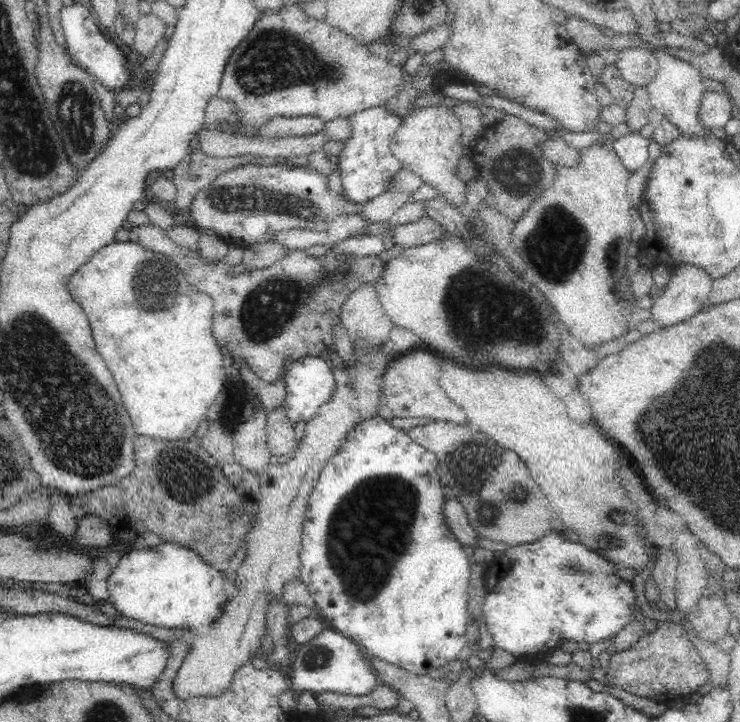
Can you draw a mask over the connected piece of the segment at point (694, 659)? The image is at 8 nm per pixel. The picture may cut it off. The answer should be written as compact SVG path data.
M667 621L659 622L659 629L655 633L645 634L632 648L628 648L624 652L618 652L618 654L612 654L609 666L608 681L614 687L622 688L622 690L626 690L628 694L634 694L634 696L646 697L652 700L658 699L661 702L698 692L700 686L709 683L711 678L708 665L692 644L686 628Z

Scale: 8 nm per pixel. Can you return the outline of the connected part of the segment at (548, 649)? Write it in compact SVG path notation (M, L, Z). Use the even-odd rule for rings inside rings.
M546 533L532 543L502 547L500 560L486 566L486 597L481 620L492 637L495 648L510 652L516 660L533 663L558 649L562 642L598 644L613 639L626 624L639 620L634 615L637 581L624 581L616 575L614 563L592 549L590 543L575 542L564 534Z

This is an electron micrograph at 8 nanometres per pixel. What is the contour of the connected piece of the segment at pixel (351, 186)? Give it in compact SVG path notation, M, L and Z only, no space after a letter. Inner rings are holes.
M383 105L362 110L350 116L352 136L345 142L345 149L337 168L349 201L361 206L386 192L391 185L391 178L402 167L391 149L392 140L402 122L398 118L400 116L390 116L385 112Z

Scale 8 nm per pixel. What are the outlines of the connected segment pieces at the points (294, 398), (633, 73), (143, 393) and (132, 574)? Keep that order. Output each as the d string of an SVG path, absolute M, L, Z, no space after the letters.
M304 357L282 374L285 383L285 409L293 423L306 424L334 394L334 379L326 357Z
M646 48L623 50L619 52L618 58L616 66L620 68L622 76L634 86L646 86L658 69L656 58Z
M114 240L112 243L103 246L76 274L72 274L72 278L70 278L68 283L68 290L74 302L80 304L80 308L84 308L84 312L88 316L88 322L90 322L90 328L92 328L92 336L94 336L94 342L96 342L96 350L102 356L102 360L106 362L108 370L112 372L112 378L116 382L116 388L118 388L118 394L122 398L122 404L124 404L124 408L126 408L126 412L130 416L132 428L136 432L135 435L170 441L191 440L199 424L205 418L207 410L228 387L224 357L221 350L217 347L211 331L214 314L213 300L207 294L201 293L193 284L190 284L172 259L162 253L143 249L132 241L124 243Z
M162 542L153 549L132 549L129 553L121 556L121 559L117 561L116 568L113 568L111 574L107 577L107 590L109 594L108 600L112 603L114 610L116 610L116 612L120 612L124 618L136 618L136 620L151 624L153 627L160 626L162 628L183 628L187 633L192 632L192 630L205 632L207 626L210 626L213 618L220 612L219 606L223 603L223 600L226 597L229 597L229 592L231 591L232 586L231 580L232 578L228 580L228 582L224 583L220 577L220 571L216 570L212 566L207 566L207 564L202 562L202 559L191 550L180 547L180 545L177 545L176 543Z

